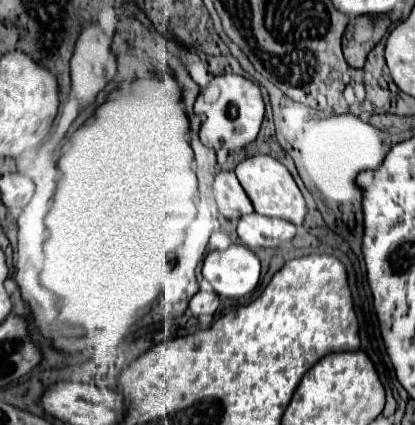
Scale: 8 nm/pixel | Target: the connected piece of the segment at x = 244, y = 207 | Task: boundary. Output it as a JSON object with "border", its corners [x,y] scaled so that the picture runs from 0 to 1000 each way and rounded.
{"border":[[[528,405],[513,428],[513,466],[523,494],[547,513],[581,513],[590,504],[610,504],[610,480],[576,433],[566,405]]]}

